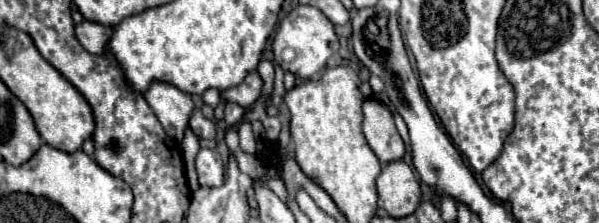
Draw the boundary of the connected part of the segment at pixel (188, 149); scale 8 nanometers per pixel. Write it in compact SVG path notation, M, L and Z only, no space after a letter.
M187 128L185 132L185 138L181 142L181 148L183 148L183 156L185 156L185 172L187 172L187 182L189 182L189 188L191 192L195 192L199 188L199 182L197 182L197 172L195 172L195 166L193 166L193 160L195 160L195 154L199 152L199 138Z

